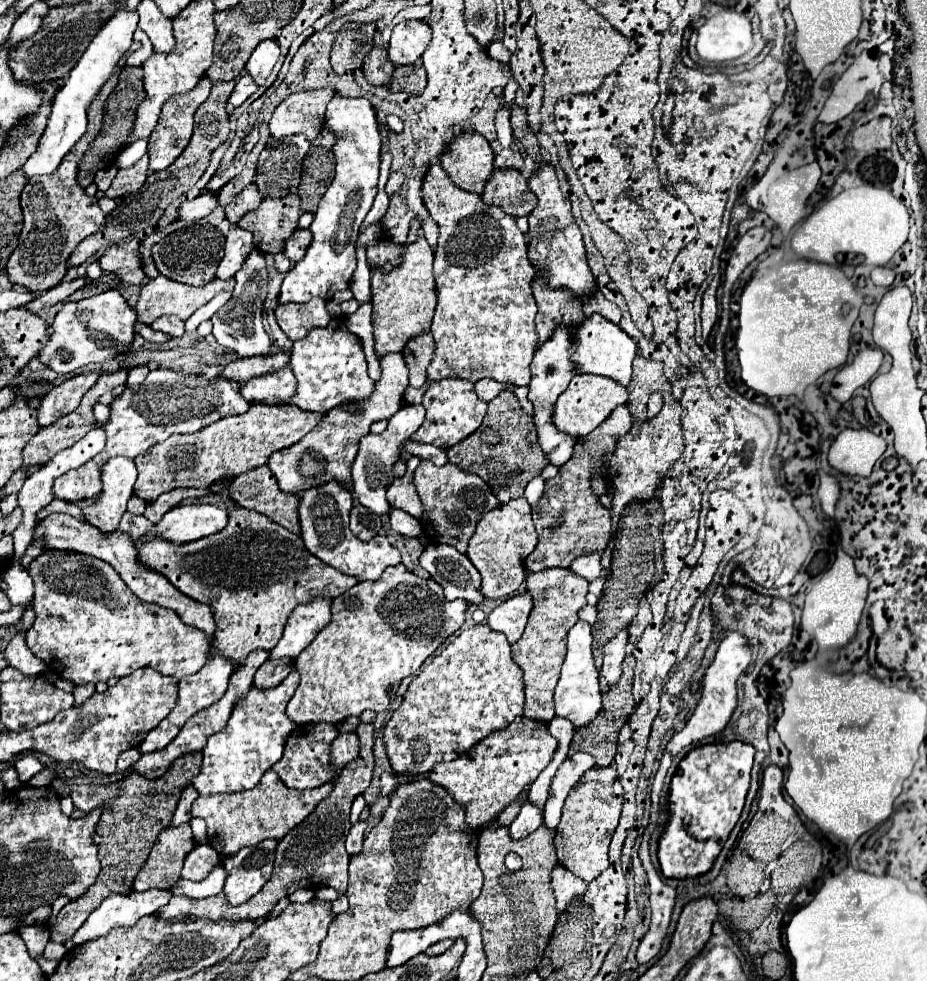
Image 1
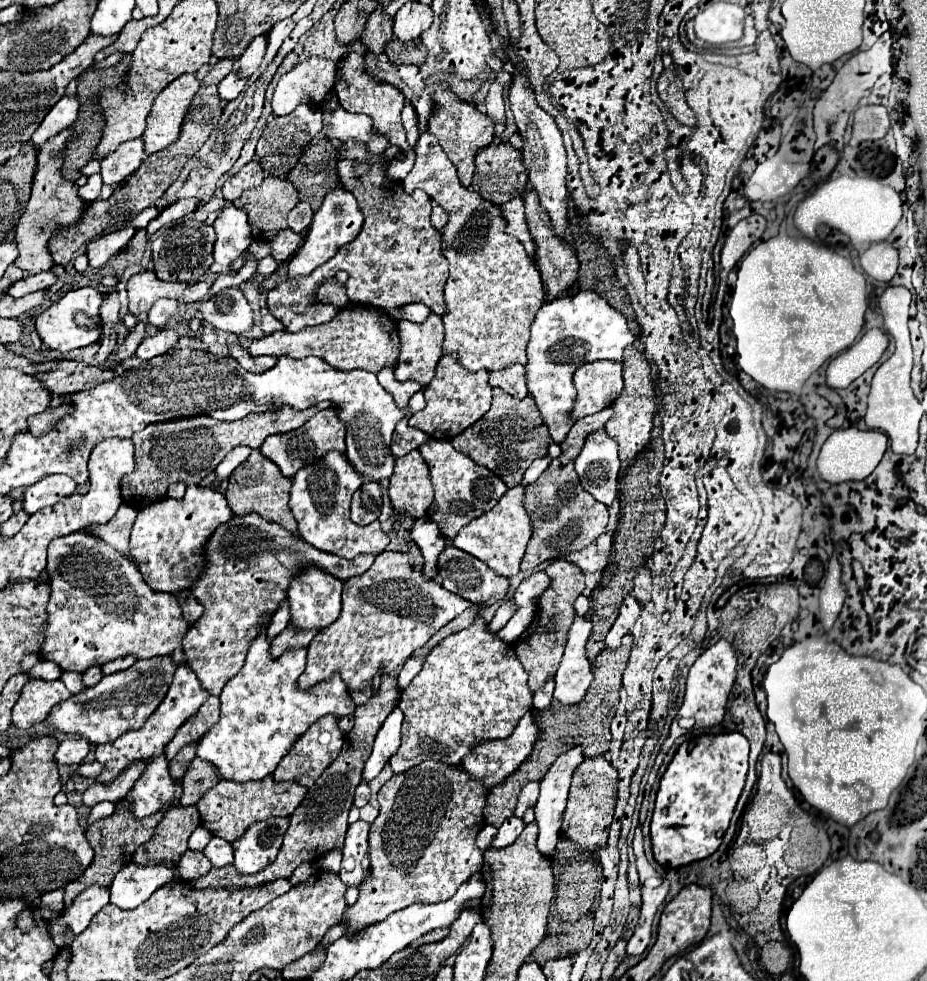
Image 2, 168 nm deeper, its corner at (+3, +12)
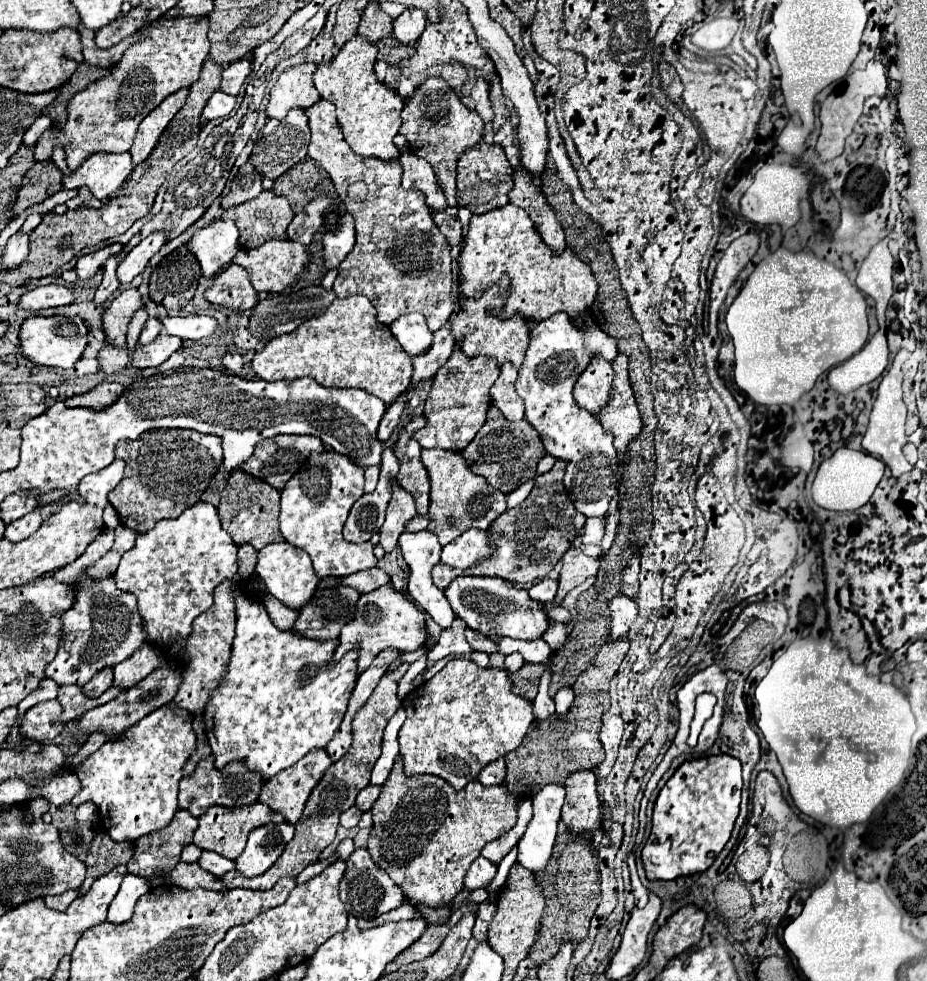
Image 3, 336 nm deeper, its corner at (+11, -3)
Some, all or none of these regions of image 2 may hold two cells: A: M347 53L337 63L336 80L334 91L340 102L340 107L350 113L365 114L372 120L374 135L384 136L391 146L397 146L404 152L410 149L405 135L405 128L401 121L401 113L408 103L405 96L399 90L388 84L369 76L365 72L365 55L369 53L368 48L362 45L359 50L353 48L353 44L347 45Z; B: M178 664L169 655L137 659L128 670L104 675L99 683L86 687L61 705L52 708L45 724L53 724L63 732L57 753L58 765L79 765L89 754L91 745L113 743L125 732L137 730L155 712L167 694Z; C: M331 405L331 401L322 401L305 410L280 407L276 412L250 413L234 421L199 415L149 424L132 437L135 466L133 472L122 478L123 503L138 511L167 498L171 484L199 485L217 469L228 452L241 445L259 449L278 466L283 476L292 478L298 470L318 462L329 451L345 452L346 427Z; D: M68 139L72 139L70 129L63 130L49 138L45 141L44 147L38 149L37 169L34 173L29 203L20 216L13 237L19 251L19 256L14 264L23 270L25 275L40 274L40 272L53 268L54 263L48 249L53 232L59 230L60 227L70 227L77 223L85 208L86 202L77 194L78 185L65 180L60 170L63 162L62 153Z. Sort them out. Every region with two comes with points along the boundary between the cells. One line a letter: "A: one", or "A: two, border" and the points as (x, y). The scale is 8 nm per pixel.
A: one
B: two, border (63, 737), (81, 736), (91, 744)
C: two, border (330, 407), (322, 409), (295, 429), (272, 433), (261, 444), (260, 448)
D: one

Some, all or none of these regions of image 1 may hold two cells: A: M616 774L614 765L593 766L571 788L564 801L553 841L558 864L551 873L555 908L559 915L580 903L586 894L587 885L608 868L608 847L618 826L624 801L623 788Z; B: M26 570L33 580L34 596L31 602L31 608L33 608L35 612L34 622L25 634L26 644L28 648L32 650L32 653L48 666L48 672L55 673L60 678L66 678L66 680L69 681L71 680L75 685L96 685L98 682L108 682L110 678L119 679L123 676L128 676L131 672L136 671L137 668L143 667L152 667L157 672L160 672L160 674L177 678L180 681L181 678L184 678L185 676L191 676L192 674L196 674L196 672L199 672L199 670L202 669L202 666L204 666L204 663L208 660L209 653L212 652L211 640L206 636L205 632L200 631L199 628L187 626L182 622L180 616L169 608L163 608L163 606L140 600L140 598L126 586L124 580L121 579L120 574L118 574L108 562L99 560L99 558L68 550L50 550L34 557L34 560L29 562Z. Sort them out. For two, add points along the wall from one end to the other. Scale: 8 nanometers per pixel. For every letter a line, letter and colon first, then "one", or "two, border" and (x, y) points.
A: two, border (558, 864), (572, 871), (587, 884)
B: one

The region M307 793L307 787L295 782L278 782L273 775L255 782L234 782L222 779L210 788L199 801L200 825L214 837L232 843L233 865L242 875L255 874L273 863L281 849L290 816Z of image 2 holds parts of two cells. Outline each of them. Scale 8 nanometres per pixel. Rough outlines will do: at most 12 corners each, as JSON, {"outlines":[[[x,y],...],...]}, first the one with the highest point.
{"outlines":[[[273,775],[222,779],[197,801],[200,825],[232,843],[290,817],[306,786]],[[287,816],[249,826],[232,842],[236,870],[252,875],[273,863]]]}

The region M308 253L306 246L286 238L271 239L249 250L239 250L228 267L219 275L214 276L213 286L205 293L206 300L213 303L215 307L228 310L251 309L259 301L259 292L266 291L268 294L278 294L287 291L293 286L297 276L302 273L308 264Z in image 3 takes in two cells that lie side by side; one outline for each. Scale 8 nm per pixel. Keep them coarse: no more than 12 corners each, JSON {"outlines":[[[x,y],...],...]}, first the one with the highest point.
{"outlines":[[[286,238],[241,249],[232,262],[257,292],[293,286],[306,246]],[[233,262],[205,293],[215,307],[251,309],[259,292]]]}

